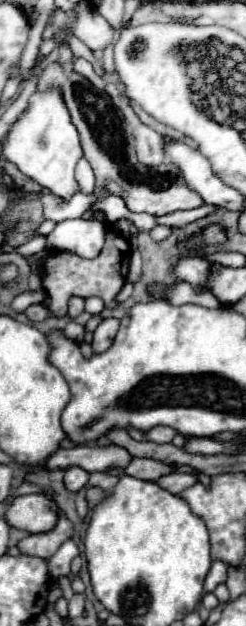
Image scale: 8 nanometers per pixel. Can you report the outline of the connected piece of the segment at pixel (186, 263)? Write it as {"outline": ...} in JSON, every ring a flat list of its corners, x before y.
{"outline":[[184,252,180,262,174,266,174,272,176,272,178,280,186,280,186,282,192,282,194,286,204,288,210,268,212,268,212,264,208,260,204,260,202,256]]}

